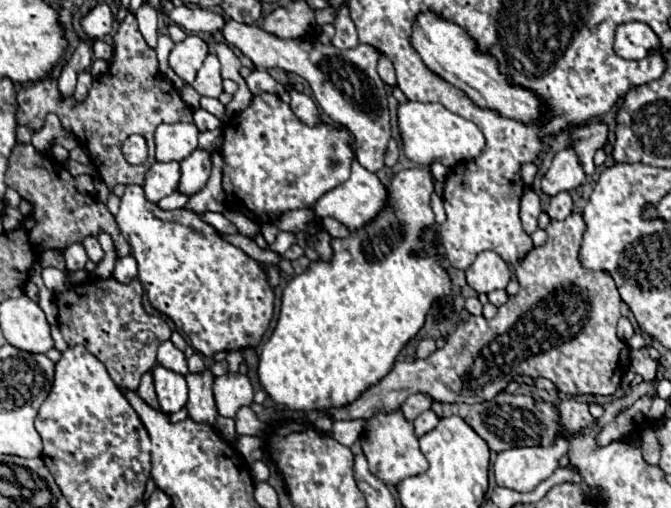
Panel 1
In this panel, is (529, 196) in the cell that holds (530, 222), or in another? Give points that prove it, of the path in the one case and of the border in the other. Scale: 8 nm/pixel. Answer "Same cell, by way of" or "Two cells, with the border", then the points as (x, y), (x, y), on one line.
Same cell, by way of (525, 216)

